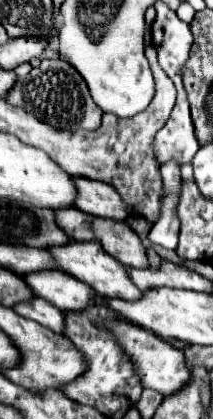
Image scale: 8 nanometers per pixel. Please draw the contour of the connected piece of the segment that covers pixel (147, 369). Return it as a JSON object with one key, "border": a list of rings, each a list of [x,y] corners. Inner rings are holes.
{"border":[[[105,320],[105,322],[99,322],[99,324],[107,326],[117,336],[125,354],[131,358],[131,362],[135,364],[137,374],[141,376],[143,388],[153,388],[159,394],[167,396],[167,394],[177,394],[191,380],[191,372],[185,364],[183,352],[179,352],[177,348],[169,346],[167,342],[155,338],[151,332],[147,332],[143,328],[137,328],[137,326],[131,326],[131,324],[127,326],[127,322],[117,322],[117,320]]]}

